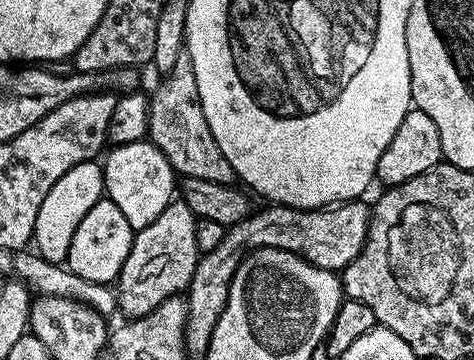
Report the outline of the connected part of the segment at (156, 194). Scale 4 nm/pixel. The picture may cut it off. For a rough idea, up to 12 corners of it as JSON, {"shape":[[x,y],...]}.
{"shape":[[147,139],[114,146],[104,192],[133,231],[173,199],[176,174]]}

